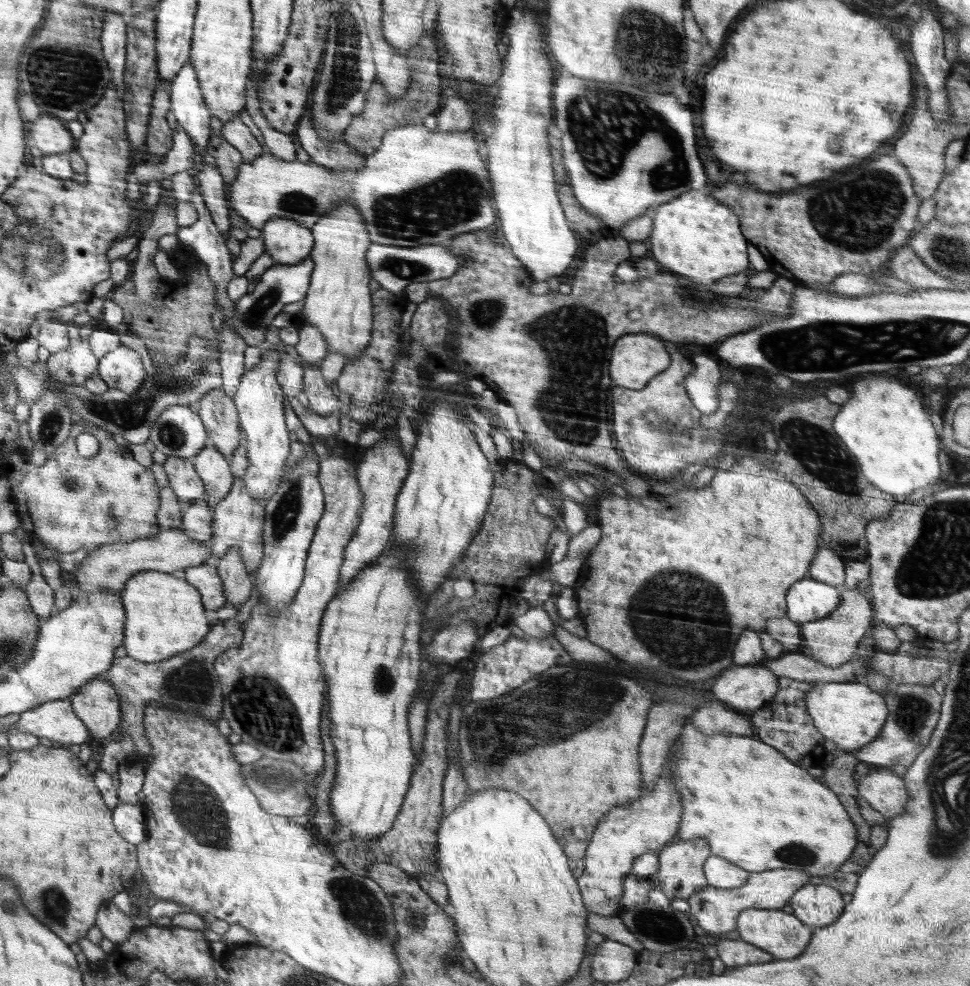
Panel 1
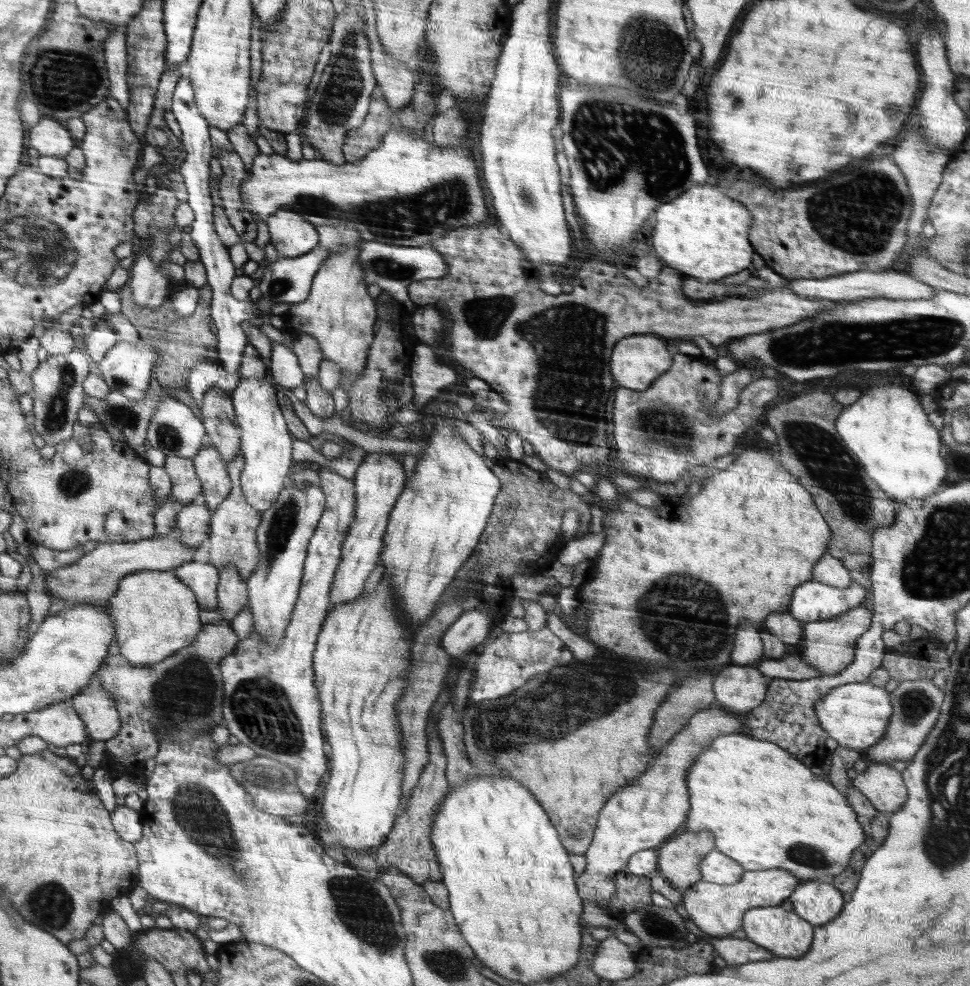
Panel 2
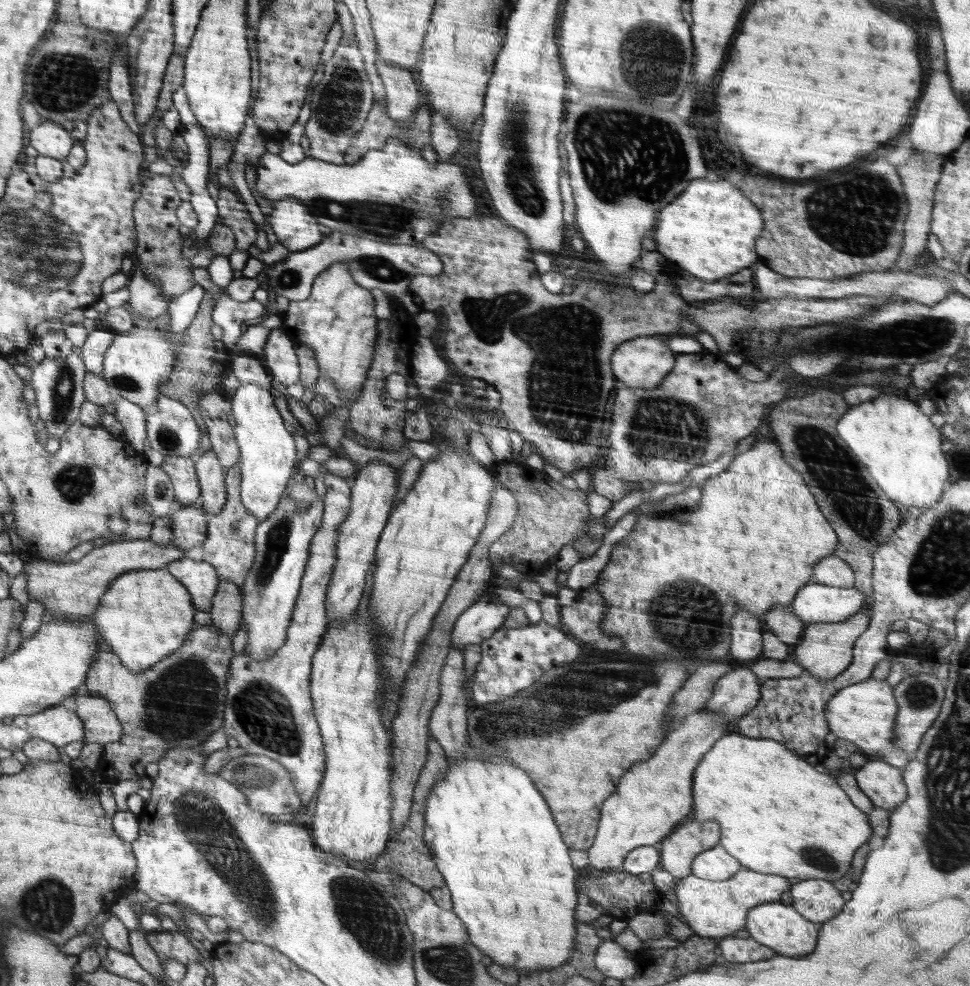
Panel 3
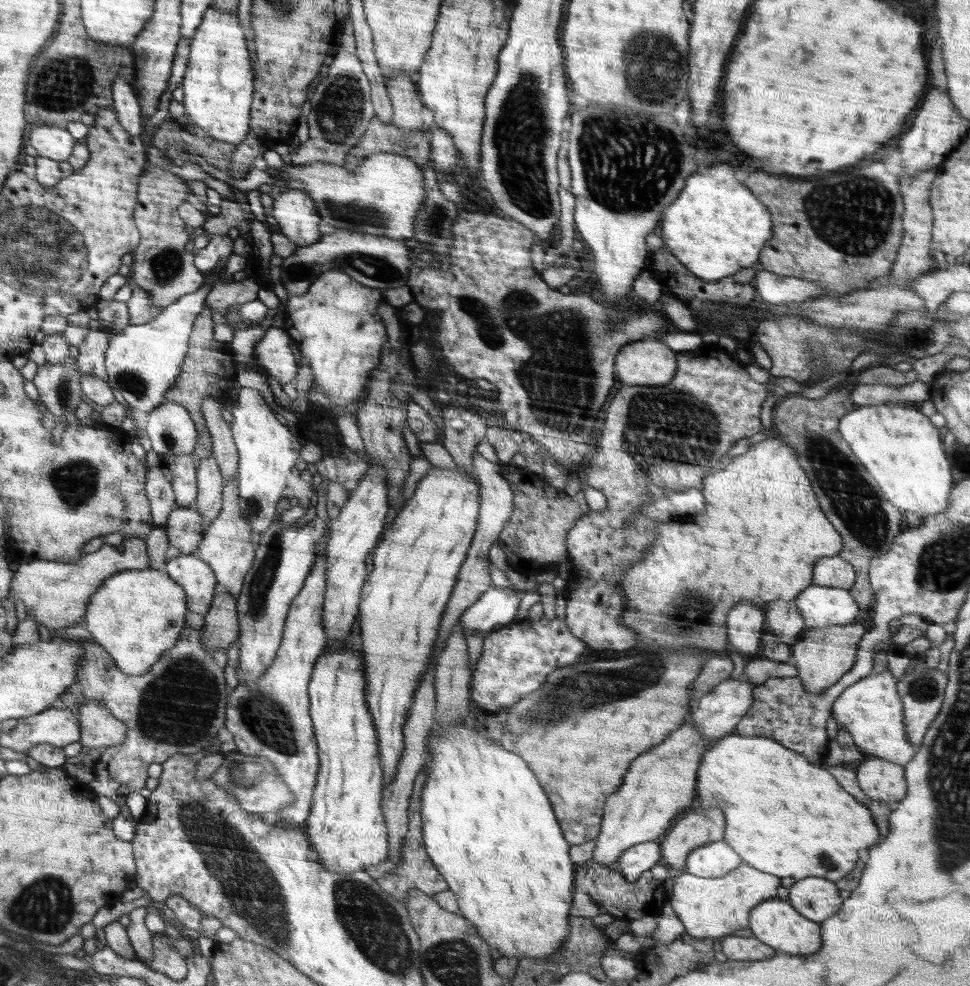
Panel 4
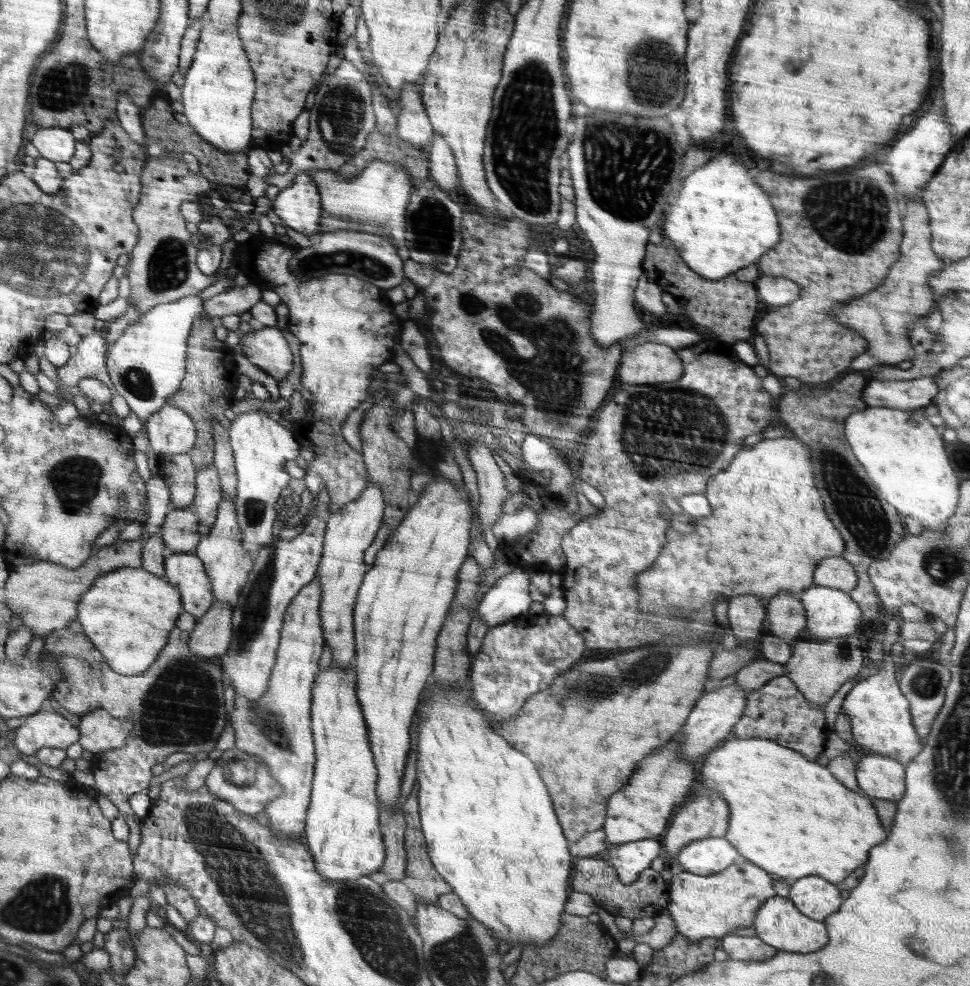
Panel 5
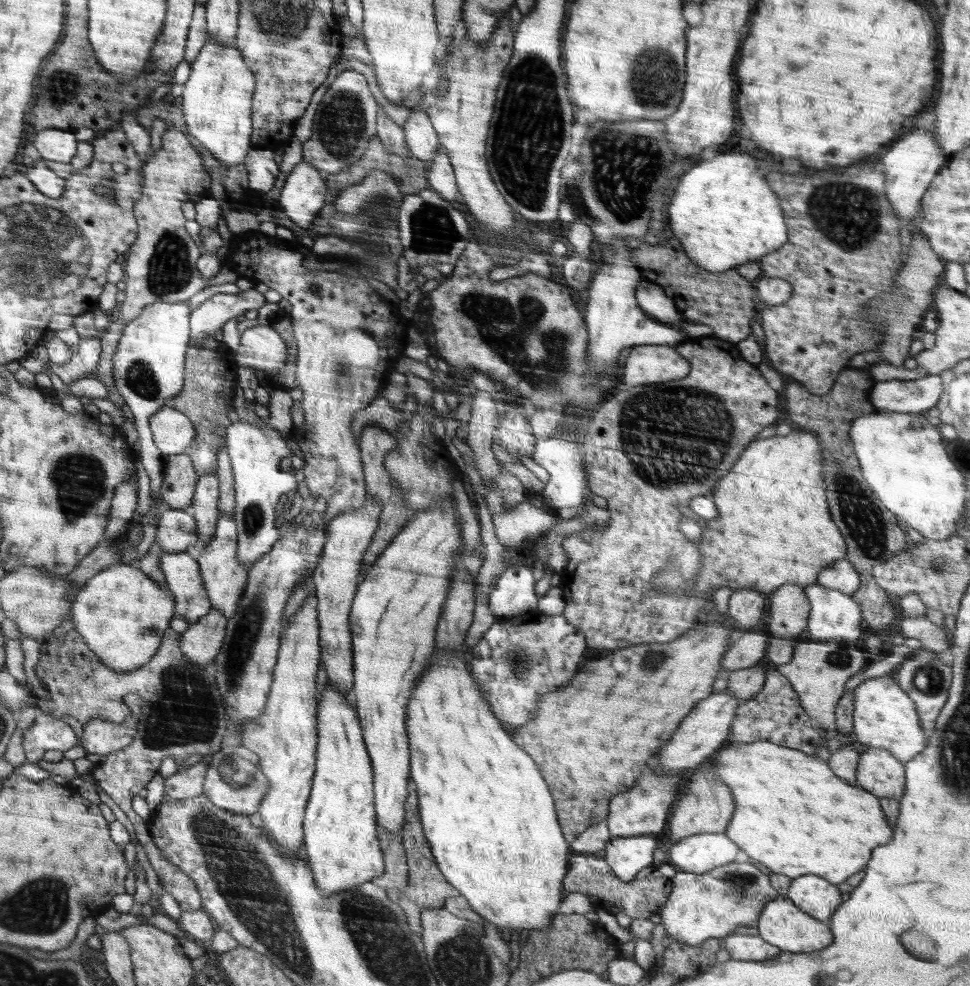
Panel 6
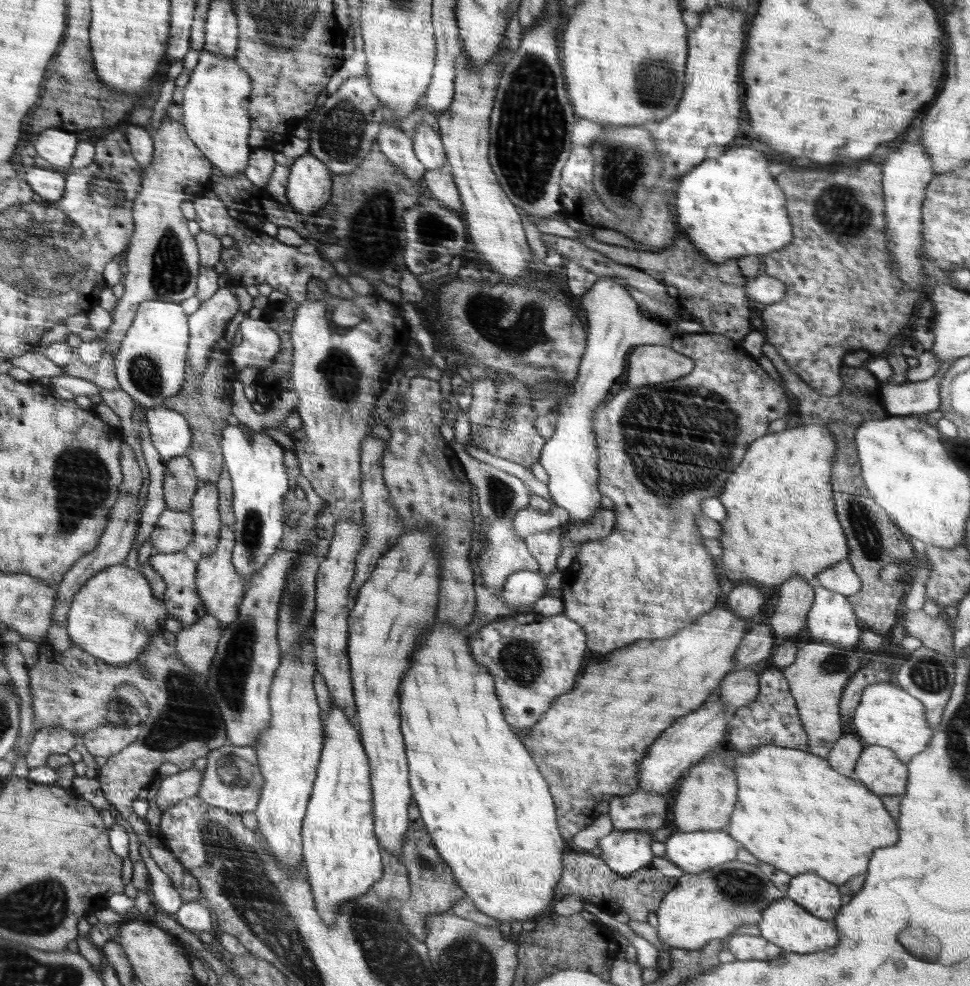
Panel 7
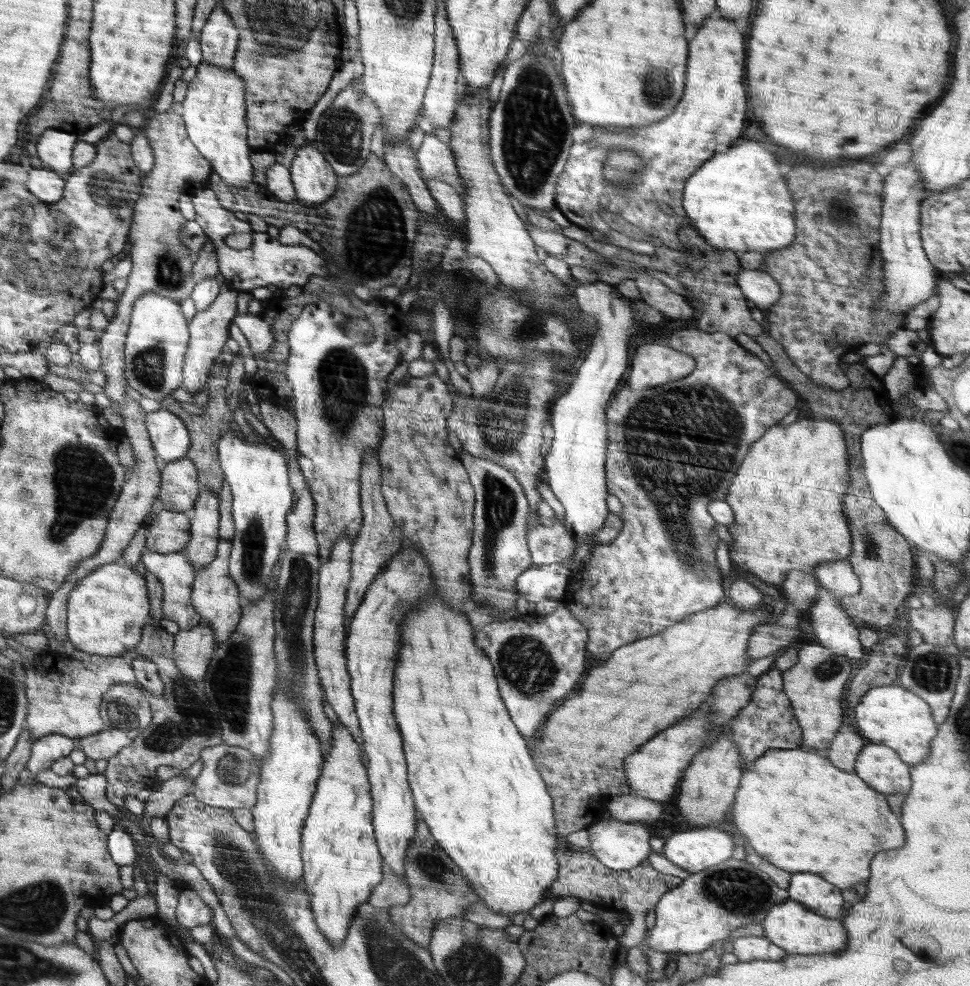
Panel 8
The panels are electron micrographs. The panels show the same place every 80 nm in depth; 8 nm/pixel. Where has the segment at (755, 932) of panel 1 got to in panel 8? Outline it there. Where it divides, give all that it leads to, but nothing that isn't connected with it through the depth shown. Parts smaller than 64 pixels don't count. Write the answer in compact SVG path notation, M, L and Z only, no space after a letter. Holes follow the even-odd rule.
M790 898L779 903L770 908L770 912L761 922L764 937L772 944L782 947L792 955L804 955L808 958L817 954L837 953L846 948L847 930L841 923L841 918L830 919L820 916Z

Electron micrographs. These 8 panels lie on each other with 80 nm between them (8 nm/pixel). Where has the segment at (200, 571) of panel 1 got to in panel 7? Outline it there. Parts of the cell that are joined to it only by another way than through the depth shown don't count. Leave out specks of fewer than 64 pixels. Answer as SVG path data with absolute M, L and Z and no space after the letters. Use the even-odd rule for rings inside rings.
M184 551L158 553L148 560L166 583L163 596L169 618L179 620L184 629L207 615L197 589L197 563Z

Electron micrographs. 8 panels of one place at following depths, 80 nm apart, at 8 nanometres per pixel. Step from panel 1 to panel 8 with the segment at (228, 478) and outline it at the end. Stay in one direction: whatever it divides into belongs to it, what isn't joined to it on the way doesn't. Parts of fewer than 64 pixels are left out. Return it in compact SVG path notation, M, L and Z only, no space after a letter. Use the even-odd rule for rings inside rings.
M203 490L198 495L196 507L190 512L192 538L184 548L190 562L205 567L212 563L218 544L218 498L213 492Z

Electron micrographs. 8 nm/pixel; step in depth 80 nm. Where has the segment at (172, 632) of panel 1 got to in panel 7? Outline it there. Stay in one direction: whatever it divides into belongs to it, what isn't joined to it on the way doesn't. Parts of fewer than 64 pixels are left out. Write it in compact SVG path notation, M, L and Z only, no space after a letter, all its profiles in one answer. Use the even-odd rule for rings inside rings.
M124 563L105 567L104 570L101 570L98 574L92 576L92 578L89 578L86 581L86 584L84 584L84 586L82 586L82 588L80 588L80 590L73 596L67 617L66 627L71 642L74 642L79 648L84 649L85 652L92 653L94 656L104 660L106 664L114 664L118 666L137 662L137 658L146 651L146 648L148 648L149 642L153 639L153 635L164 630L165 620L169 618L165 602L154 594L152 586L149 582L146 582L146 577L142 576L142 574L138 574L138 569L130 569Z

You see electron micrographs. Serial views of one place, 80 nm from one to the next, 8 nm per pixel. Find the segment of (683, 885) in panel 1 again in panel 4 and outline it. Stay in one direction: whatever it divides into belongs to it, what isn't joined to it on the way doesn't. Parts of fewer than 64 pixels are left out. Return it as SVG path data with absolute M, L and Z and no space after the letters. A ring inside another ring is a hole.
M691 807L676 820L660 844L662 863L675 875L685 871L692 850L724 838L726 821L719 808Z

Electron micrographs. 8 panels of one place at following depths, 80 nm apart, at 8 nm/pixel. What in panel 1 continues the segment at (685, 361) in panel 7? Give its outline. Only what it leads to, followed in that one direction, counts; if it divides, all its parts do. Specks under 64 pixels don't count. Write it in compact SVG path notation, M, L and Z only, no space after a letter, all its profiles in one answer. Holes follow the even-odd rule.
M646 334L626 335L618 338L613 346L609 372L614 386L638 390L644 389L656 374L665 371L670 364L670 352L664 350L664 344L660 340Z

